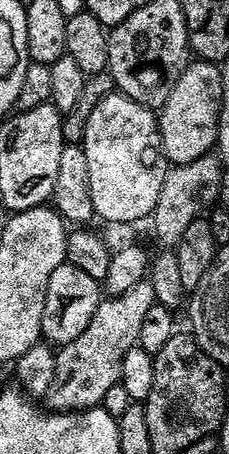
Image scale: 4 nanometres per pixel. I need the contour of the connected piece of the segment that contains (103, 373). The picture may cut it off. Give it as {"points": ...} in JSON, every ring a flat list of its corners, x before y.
{"points":[[148,279,131,286,131,290,123,290,123,294,106,295,101,299,83,334,60,345,55,362,55,378,51,378,51,386,43,397,44,407,55,412,80,412,83,408,98,407,108,388,119,383,123,354,137,344,143,317,154,302,153,285]]}

